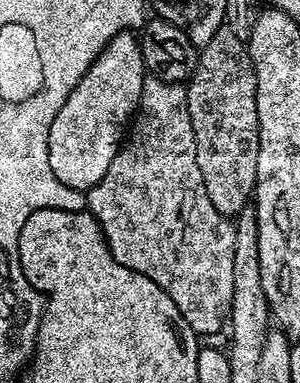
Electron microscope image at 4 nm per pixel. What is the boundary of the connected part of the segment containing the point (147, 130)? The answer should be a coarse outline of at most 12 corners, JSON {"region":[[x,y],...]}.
{"region":[[143,80],[88,190],[111,255],[199,335],[227,324],[235,226],[186,85]]}

